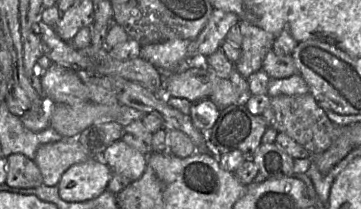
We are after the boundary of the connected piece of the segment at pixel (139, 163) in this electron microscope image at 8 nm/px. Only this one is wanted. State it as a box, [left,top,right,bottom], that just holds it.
[101,140,147,182]

